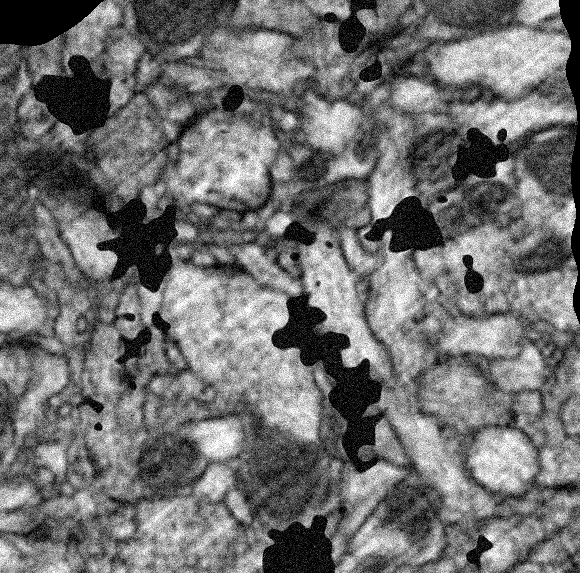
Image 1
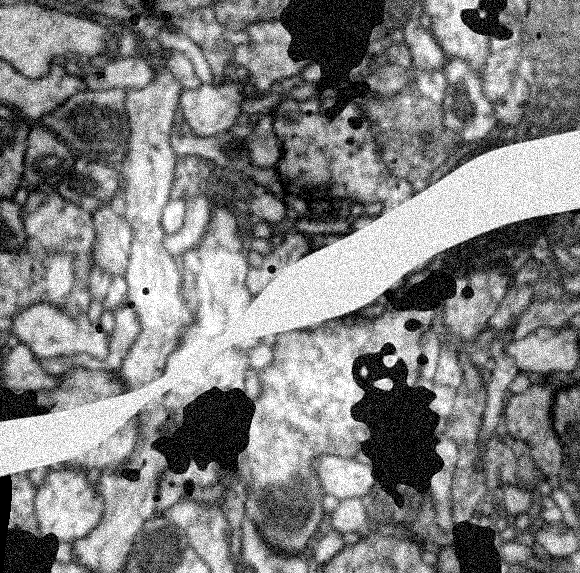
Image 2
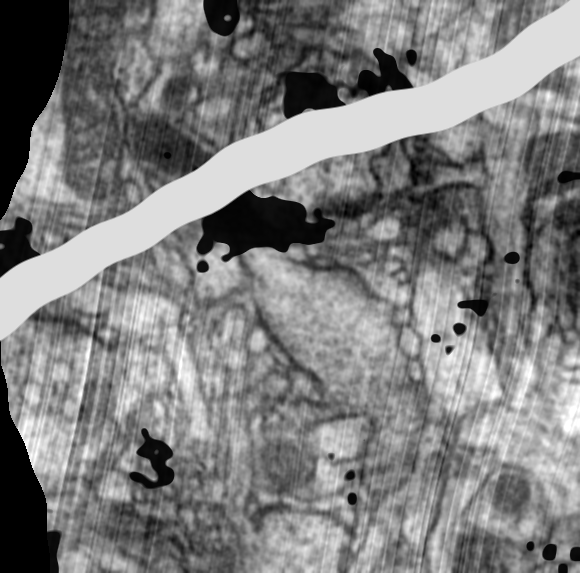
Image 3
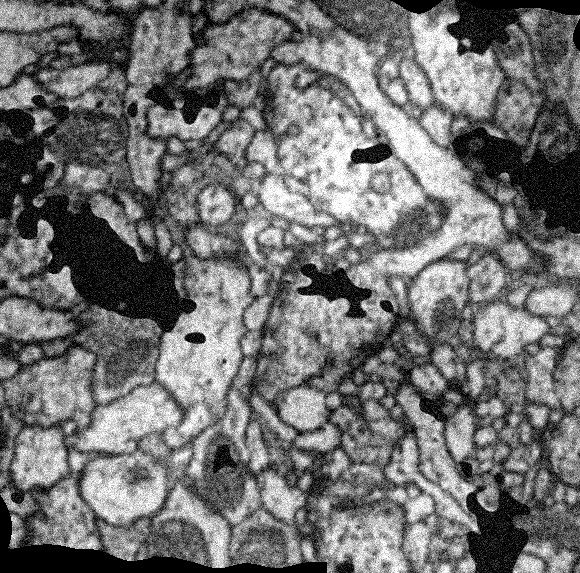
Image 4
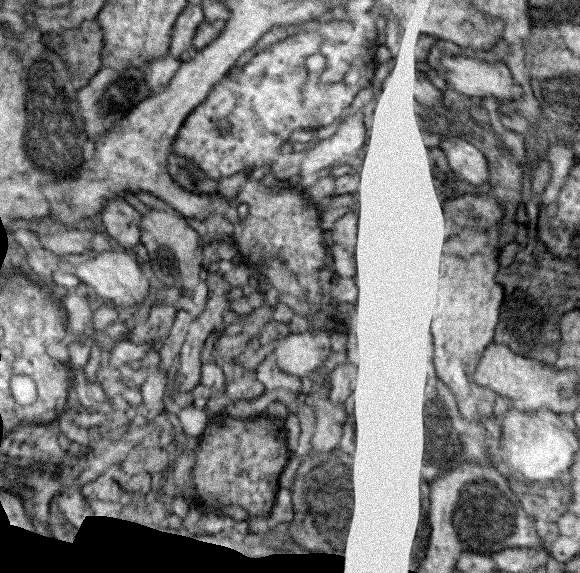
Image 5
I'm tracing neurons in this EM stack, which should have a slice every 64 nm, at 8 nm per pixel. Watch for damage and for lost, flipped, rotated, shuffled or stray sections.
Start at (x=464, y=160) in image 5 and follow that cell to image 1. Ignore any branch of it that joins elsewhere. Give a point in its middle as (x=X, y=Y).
(x=361, y=260)

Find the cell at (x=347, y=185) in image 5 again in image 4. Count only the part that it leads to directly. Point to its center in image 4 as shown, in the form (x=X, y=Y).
(x=271, y=237)

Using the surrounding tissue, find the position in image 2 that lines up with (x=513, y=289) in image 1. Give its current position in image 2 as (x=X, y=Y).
(x=35, y=274)

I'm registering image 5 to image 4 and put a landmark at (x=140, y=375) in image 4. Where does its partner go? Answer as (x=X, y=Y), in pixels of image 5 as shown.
(x=507, y=334)

